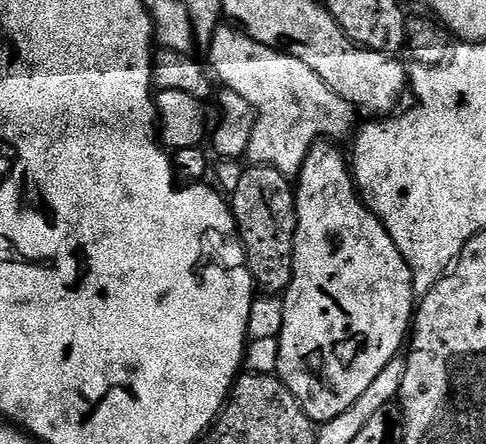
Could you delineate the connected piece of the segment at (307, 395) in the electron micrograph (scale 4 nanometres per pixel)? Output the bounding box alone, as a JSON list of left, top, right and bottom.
[276,142,415,422]

